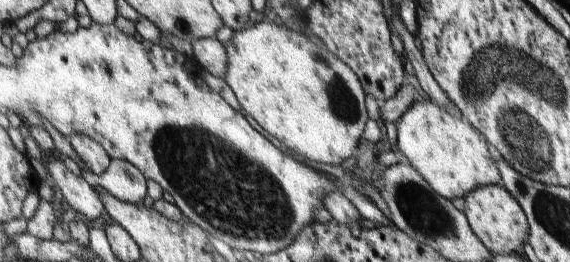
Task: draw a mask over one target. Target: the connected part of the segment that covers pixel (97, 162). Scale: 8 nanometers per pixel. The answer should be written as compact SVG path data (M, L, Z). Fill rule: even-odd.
M70 134L66 136L74 148L74 152L78 154L78 158L84 162L84 166L88 168L90 176L100 176L104 174L104 170L110 164L110 156L108 152L92 138L84 136L84 134Z

